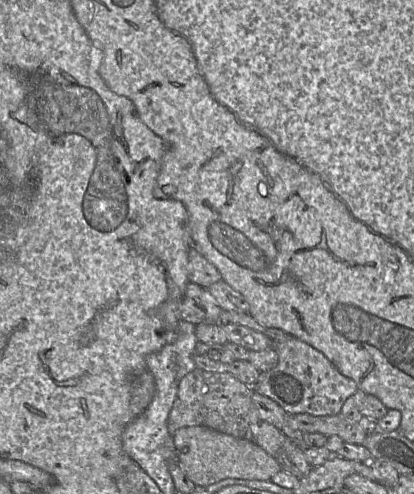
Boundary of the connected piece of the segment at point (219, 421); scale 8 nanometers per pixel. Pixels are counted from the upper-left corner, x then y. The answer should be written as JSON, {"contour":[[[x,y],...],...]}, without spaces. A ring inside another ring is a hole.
{"contour":[[[195,368],[179,382],[167,419],[169,433],[172,436],[181,427],[206,426],[235,438],[251,441],[275,457],[287,438],[274,425],[259,416],[252,402],[253,391],[252,387],[229,372],[208,372]]]}

